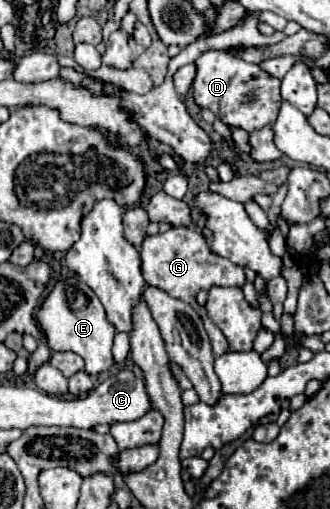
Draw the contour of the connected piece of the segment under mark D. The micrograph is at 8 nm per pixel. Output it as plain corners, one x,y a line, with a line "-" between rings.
209,49
195,61
197,77
193,81
193,97
199,107
211,109
225,125
241,127
247,133
271,125
275,121
275,107
279,107
279,79
269,77
257,65
245,63
227,51

